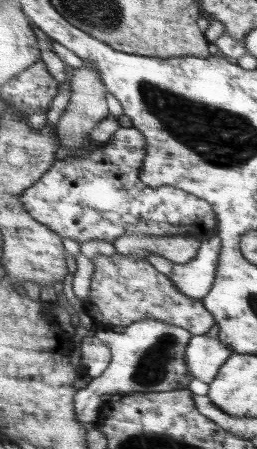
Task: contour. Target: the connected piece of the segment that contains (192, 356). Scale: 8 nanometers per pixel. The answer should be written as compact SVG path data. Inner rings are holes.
M203 334L192 336L189 340L185 361L193 379L209 385L233 353L219 338L209 338Z

